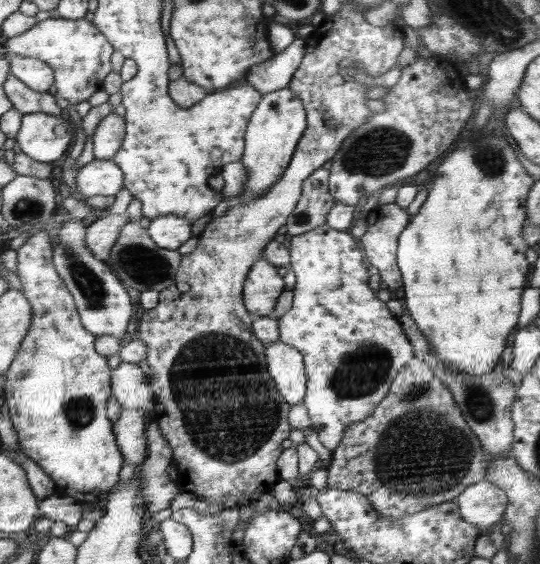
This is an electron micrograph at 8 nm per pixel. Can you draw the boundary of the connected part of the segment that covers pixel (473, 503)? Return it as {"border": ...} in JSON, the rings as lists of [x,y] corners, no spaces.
{"border":[[[487,479],[473,483],[455,500],[464,521],[474,523],[481,535],[487,534],[491,526],[502,519],[507,511],[506,492]]]}

